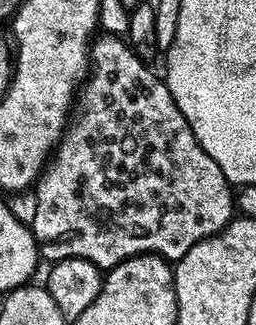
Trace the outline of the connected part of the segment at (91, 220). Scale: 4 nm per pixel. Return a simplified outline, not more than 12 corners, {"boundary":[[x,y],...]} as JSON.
{"boundary":[[101,34],[34,187],[41,260],[175,261],[234,191]]}

